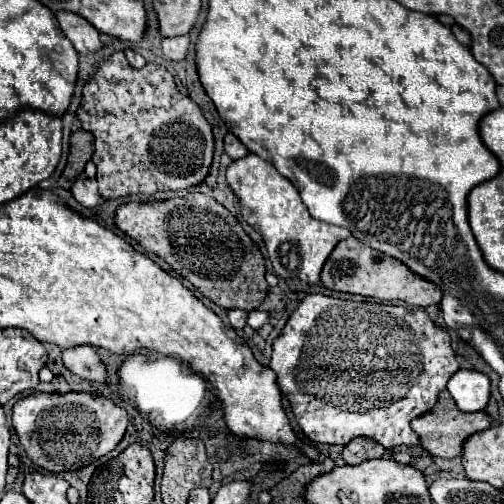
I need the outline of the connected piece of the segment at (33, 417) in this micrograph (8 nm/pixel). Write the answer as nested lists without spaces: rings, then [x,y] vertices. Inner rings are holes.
[[[32,393],[14,403],[12,423],[32,463],[50,473],[76,471],[110,453],[124,437],[128,415],[110,399],[84,393]]]

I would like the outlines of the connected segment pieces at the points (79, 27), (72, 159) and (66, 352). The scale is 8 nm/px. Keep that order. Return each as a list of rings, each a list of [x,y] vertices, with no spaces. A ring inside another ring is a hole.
[[[56,13],[56,19],[78,53],[100,51],[104,47],[104,43],[100,41],[100,33],[84,17],[78,17],[74,13]]]
[[[88,131],[72,133],[70,155],[68,155],[68,165],[64,169],[64,177],[68,181],[74,181],[84,171],[84,165],[90,161],[92,153],[94,153],[94,139],[92,139],[92,135]]]
[[[78,345],[78,347],[68,347],[62,349],[62,363],[78,377],[86,381],[106,381],[106,367],[96,355],[96,349],[90,345]]]

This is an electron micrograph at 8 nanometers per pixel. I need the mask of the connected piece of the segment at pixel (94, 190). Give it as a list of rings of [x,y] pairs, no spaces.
[[[78,179],[72,185],[72,195],[74,195],[74,199],[80,205],[84,205],[84,207],[96,207],[98,201],[100,201],[96,179]]]

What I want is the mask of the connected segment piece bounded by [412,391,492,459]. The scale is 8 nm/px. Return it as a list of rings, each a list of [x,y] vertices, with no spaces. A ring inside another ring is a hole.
[[[448,391],[440,393],[438,403],[428,413],[424,413],[422,417],[416,417],[412,421],[412,429],[420,435],[422,447],[428,453],[432,453],[434,457],[442,457],[442,459],[454,459],[456,455],[460,455],[464,441],[470,435],[488,429],[490,425],[492,425],[492,419],[484,411],[478,411],[478,413],[462,413],[462,411],[458,411],[458,407],[454,405],[454,399],[450,397]]]

